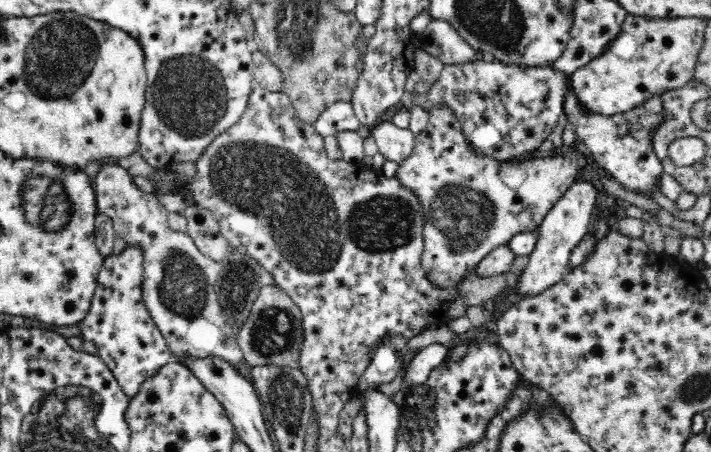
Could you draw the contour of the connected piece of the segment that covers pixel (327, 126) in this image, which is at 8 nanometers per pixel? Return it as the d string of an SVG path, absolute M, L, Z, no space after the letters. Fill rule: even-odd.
M341 100L327 106L311 125L314 127L315 133L322 138L332 136L338 131L355 131L360 128L353 104L347 100Z

